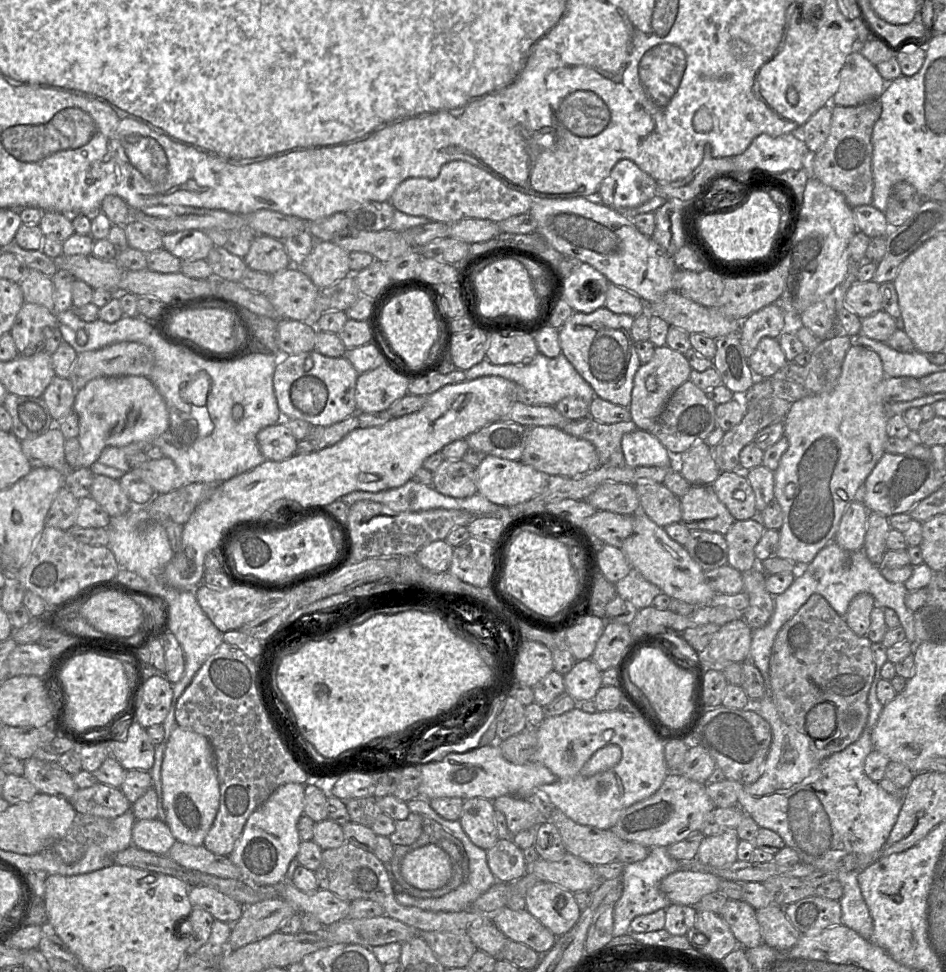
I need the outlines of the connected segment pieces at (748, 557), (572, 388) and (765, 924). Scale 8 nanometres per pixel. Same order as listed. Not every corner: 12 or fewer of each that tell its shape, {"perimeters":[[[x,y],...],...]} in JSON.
{"perimeters":[[[758,516],[735,521],[725,534],[728,564],[758,566],[754,549],[766,530]],[[562,353],[529,363],[493,365],[485,358],[466,381],[499,376],[518,385],[516,402],[555,406],[596,396]],[[784,907],[756,911],[763,943],[788,950],[801,933]]]}

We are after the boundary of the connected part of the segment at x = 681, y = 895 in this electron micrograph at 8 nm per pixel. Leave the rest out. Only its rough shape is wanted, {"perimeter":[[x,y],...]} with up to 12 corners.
{"perimeter":[[679,869],[661,881],[672,904],[695,906],[718,891],[712,873]]}

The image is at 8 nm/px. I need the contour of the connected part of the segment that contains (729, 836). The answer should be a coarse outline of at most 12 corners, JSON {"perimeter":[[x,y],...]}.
{"perimeter":[[736,829],[705,837],[696,859],[711,867],[738,860]]}

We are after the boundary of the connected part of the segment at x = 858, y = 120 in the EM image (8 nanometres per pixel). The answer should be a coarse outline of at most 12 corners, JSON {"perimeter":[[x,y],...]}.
{"perimeter":[[879,99],[832,106],[811,177],[852,208],[872,204]]}

